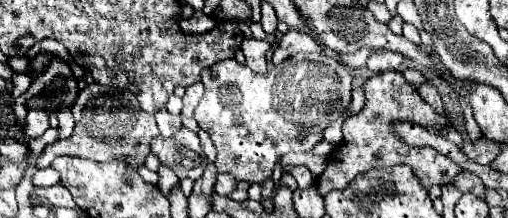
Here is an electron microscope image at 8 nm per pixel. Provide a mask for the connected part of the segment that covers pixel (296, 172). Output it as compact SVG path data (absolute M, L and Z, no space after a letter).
M289 166L285 172L295 178L295 182L299 184L299 188L309 188L311 182L313 182L313 174L305 166Z

